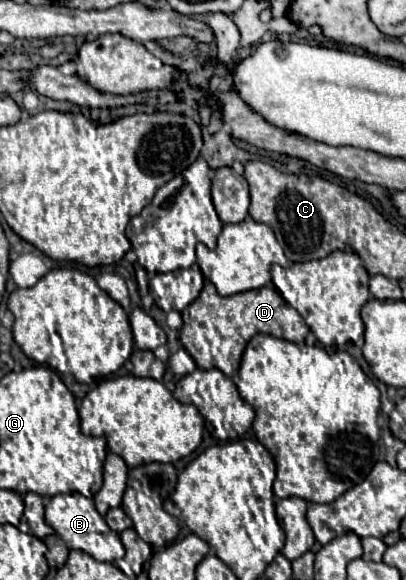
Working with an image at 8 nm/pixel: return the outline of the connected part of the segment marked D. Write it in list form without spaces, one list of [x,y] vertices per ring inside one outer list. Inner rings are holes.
[[[207,280],[201,296],[181,312],[183,327],[179,332],[182,347],[193,356],[197,366],[203,370],[217,368],[225,376],[235,376],[239,370],[241,354],[247,346],[247,342],[257,334],[273,334],[277,338],[289,340],[289,342],[303,342],[309,334],[309,326],[299,316],[299,312],[289,306],[281,294],[271,288],[263,286],[259,290],[247,290],[233,296],[219,296],[215,286]],[[223,326],[227,326],[227,338],[217,338],[217,334],[223,334]]]

